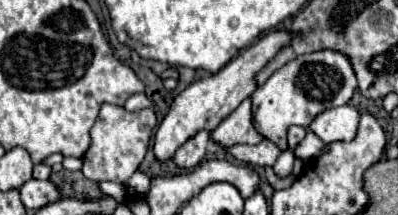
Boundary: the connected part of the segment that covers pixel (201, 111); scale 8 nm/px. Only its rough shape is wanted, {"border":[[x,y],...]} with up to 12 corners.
{"border":[[261,36],[181,90],[155,132],[159,162],[211,132],[253,94],[255,74],[291,42]]}

